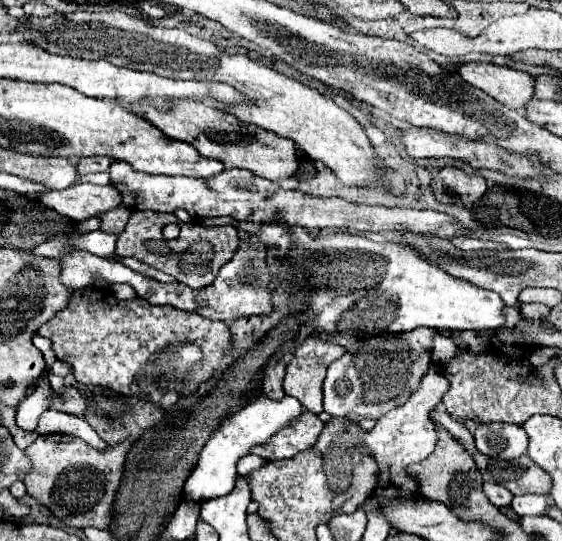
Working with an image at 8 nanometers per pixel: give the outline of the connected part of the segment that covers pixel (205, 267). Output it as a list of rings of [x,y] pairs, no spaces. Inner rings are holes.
[[[134,210],[124,232],[116,242],[118,256],[132,256],[152,268],[162,270],[164,274],[176,278],[178,282],[198,290],[214,282],[222,264],[230,262],[234,252],[238,250],[238,230],[232,224],[218,226],[218,228],[204,228],[200,222],[178,222],[174,214],[160,214],[160,212],[138,212]],[[166,224],[178,224],[180,236],[176,240],[166,240],[162,236],[162,228]]]

